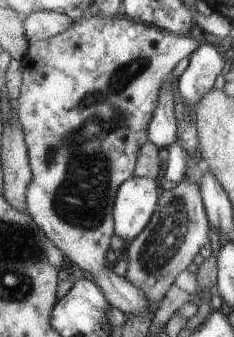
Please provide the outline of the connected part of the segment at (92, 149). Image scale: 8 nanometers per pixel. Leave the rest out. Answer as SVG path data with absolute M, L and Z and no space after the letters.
M88 16L75 19L66 29L56 35L29 43L27 52L19 59L23 71L21 72L22 81L18 98L17 119L26 141L26 155L30 172L34 174L26 188L26 213L33 218L35 224L38 224L38 227L50 237L50 240L63 251L63 254L73 264L77 264L81 270L87 270L92 274L95 284L98 284L98 287L103 291L103 296L106 296L110 301L110 306L118 308L124 315L148 309L151 305L148 304L147 297L143 292L135 288L125 277L115 275L111 266L105 268L103 252L109 246L109 240L113 236L114 220L111 220L111 204L114 204L114 199L117 198L115 192L118 192L121 184L133 176L138 152L149 139L149 122L159 103L160 87L173 68L177 66L179 59L193 54L197 48L197 40L188 34L177 36L158 29L154 25L146 25L131 19L127 20L127 18Z

